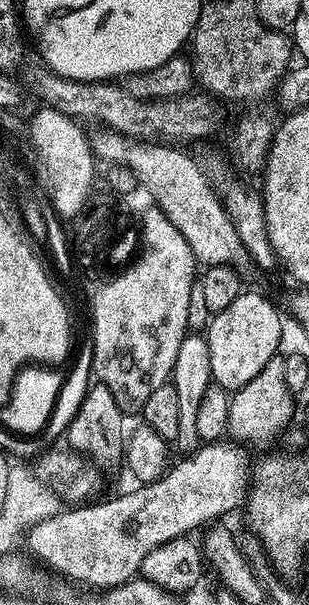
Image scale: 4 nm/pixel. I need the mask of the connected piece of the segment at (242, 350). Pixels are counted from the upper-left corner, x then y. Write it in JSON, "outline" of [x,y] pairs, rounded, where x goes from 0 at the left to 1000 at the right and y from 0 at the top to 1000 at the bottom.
{"outline":[[[786,479],[751,506],[722,516],[689,517],[680,540],[660,550],[680,587],[680,625],[735,648],[754,651],[786,641],[883,588],[903,587],[900,567],[913,562],[913,522],[861,489]]]}

